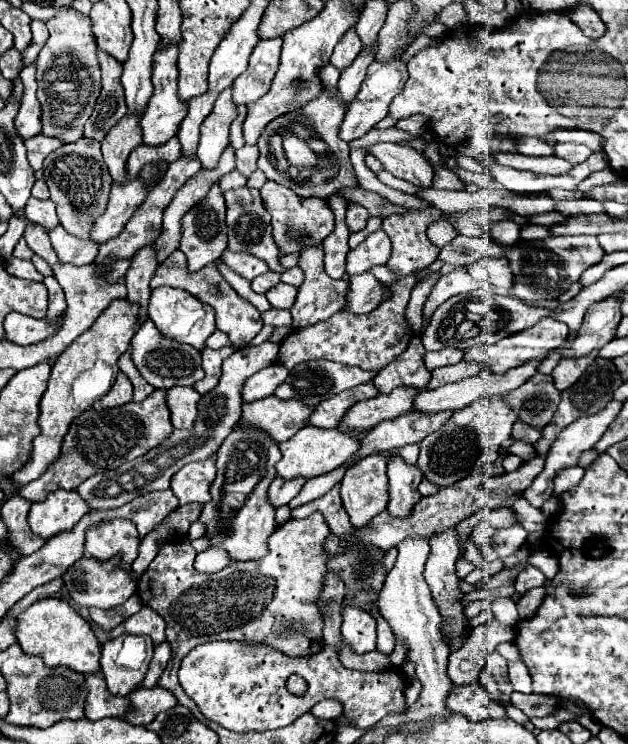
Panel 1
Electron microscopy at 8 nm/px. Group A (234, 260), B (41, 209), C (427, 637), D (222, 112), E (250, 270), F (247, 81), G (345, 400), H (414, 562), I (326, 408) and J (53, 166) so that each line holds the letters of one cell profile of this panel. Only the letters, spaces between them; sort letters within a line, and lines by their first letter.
A E
B
C H
D
F
G I
J

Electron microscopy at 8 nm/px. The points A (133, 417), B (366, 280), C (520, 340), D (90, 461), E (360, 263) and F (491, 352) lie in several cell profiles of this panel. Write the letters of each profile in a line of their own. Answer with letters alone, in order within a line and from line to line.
A D
B
C F
E

